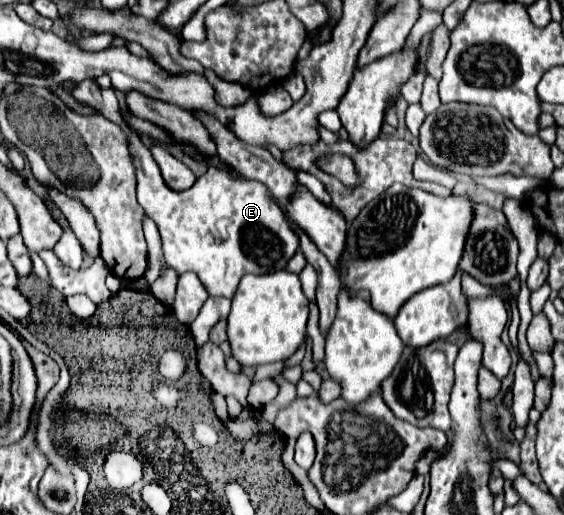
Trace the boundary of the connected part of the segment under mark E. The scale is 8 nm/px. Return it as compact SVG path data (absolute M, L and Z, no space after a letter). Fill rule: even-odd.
M85 78L73 84L71 96L85 104L93 104L93 108L97 108L129 136L133 160L137 160L137 200L145 214L157 224L163 240L165 262L177 274L191 270L199 276L209 296L223 296L231 300L237 292L239 280L245 274L271 274L287 266L299 248L297 236L293 236L293 228L289 228L287 218L271 200L271 194L263 184L253 184L245 178L235 180L225 170L211 166L191 190L173 192L159 174L159 166L149 148L145 148L141 138L121 120L115 90L103 90L95 78ZM221 220L227 220L225 240L217 228Z

